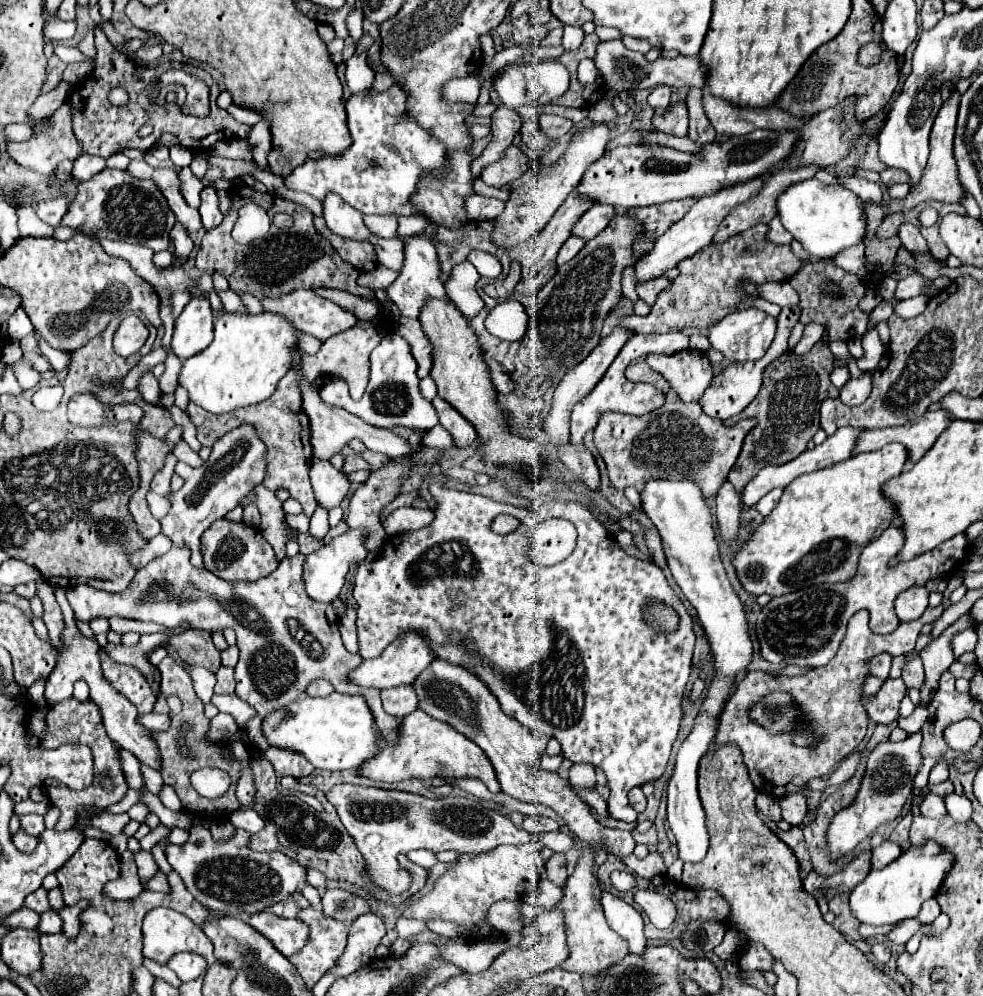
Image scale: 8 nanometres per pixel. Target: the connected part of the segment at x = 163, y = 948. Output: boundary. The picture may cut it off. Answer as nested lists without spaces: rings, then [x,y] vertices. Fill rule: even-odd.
[[[171,908],[149,910],[143,920],[143,954],[145,954],[145,958],[151,958],[153,962],[165,966],[169,962],[169,958],[173,958],[173,954],[179,954],[179,952],[194,952],[202,955],[207,960],[208,967],[217,961],[213,953],[213,944],[209,938],[185,914],[175,912]]]

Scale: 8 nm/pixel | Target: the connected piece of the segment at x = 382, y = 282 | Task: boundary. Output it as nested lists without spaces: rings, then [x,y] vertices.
[[[377,266],[373,272],[361,274],[361,276],[359,276],[359,284],[361,284],[361,286],[369,286],[369,288],[373,288],[373,290],[377,290],[377,288],[387,288],[387,286],[391,286],[391,284],[395,282],[397,274],[399,274],[399,272],[393,272],[393,270],[387,270],[387,268],[383,268],[383,266]]]

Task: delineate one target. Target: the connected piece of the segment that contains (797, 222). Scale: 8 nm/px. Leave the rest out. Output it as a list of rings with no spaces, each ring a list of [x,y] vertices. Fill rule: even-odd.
[[[809,178],[789,186],[777,200],[783,226],[793,234],[801,246],[817,258],[831,260],[845,248],[857,246],[865,240],[865,208],[861,198],[843,186],[827,186],[817,178]]]

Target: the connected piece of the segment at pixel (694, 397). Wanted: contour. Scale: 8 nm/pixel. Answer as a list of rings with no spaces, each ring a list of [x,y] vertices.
[[[681,350],[675,354],[647,354],[645,362],[659,372],[683,402],[697,402],[713,382],[711,362],[705,352]]]

